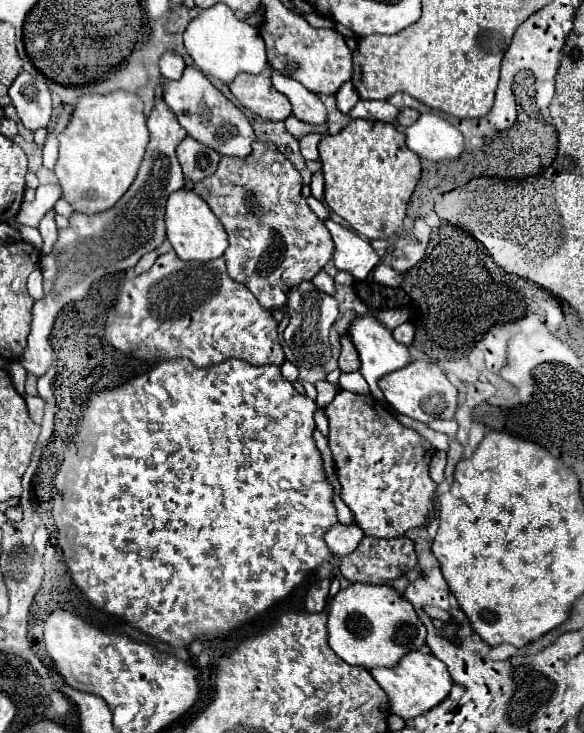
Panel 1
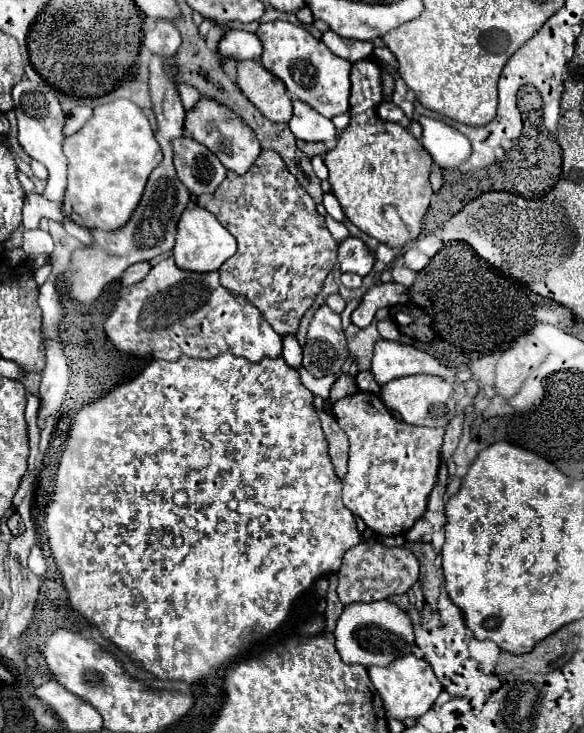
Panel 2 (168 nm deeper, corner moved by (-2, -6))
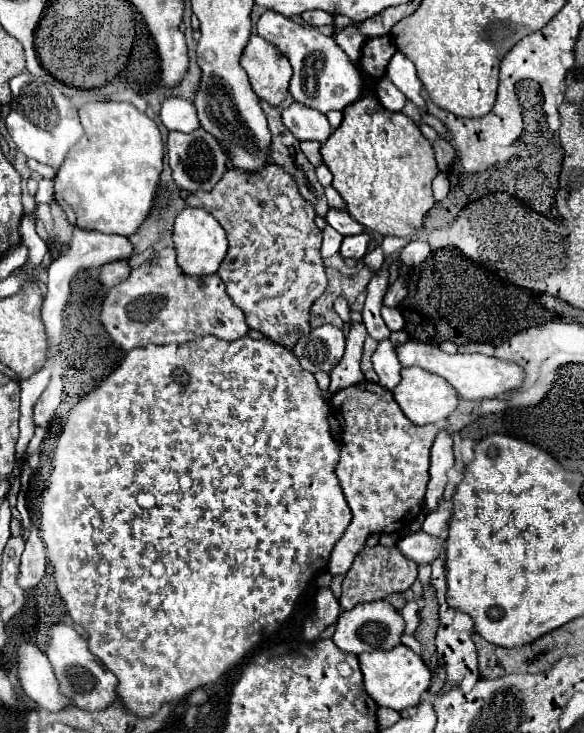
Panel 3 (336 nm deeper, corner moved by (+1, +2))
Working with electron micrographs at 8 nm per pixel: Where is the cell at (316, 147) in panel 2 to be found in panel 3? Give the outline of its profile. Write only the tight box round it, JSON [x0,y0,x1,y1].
[300,142,322,166]

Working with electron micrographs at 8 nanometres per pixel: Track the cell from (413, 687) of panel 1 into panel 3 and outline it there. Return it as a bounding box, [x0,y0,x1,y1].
[358,644,432,712]

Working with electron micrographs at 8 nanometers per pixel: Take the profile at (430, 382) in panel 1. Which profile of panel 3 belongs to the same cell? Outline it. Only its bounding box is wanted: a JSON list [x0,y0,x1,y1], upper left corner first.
[392,366,458,426]

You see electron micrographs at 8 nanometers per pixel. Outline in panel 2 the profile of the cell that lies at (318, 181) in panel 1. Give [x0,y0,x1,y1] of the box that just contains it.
[323,192,345,222]

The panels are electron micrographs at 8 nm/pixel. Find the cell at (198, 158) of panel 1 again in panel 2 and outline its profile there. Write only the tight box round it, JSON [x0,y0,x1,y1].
[173,138,227,194]

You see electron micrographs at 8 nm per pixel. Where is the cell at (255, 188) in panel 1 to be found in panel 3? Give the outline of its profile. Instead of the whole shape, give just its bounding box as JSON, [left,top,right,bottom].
[186,164,328,348]

